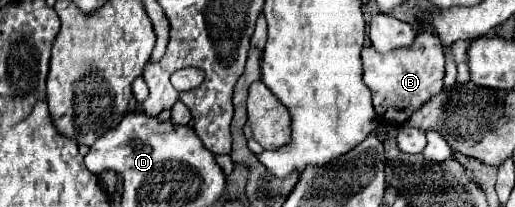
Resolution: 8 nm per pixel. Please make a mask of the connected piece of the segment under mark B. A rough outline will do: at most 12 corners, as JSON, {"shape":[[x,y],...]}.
{"shape":[[437,35],[409,49],[363,47],[377,115],[403,125],[443,89]]}

